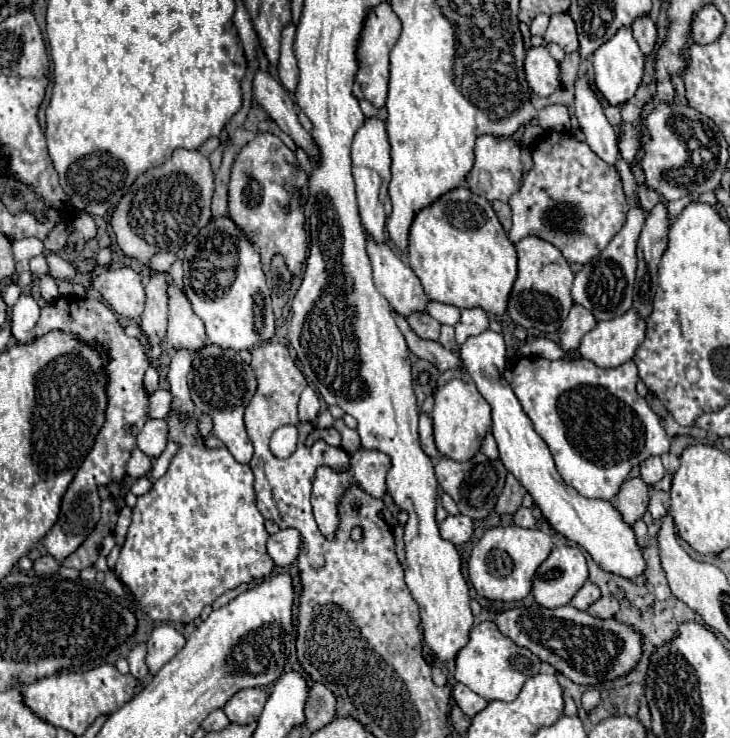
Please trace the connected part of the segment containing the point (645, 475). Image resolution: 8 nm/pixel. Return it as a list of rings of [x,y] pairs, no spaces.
[[[651,456],[651,458],[647,458],[641,464],[641,478],[649,486],[653,486],[655,482],[659,482],[663,478],[663,474],[665,474],[665,468],[663,468],[659,456]]]

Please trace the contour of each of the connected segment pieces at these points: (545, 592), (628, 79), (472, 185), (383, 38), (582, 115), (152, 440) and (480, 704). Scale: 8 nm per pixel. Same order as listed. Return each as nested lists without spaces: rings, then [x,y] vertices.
[[[555,546],[533,578],[533,598],[543,608],[569,604],[587,580],[587,560],[577,546]]]
[[[623,26],[617,30],[617,34],[601,44],[593,54],[593,72],[595,72],[595,86],[597,90],[609,100],[613,106],[621,106],[623,102],[631,100],[635,96],[635,90],[641,84],[643,78],[643,52],[639,50],[637,40],[633,38],[633,32],[629,26]]]
[[[483,134],[475,142],[475,164],[467,174],[467,186],[473,194],[487,198],[489,202],[499,200],[507,202],[519,188],[523,180],[523,164],[521,164],[521,144],[515,138],[491,136]]]
[[[387,2],[375,6],[367,20],[365,20],[365,28],[361,34],[361,46],[359,46],[359,74],[357,74],[357,82],[363,88],[365,100],[369,100],[375,108],[383,108],[385,100],[387,100],[387,86],[389,86],[389,52],[395,46],[397,38],[401,34],[401,20],[397,18],[397,14],[393,14],[391,6]]]
[[[581,74],[575,80],[575,116],[591,150],[605,162],[615,164],[619,152],[617,136],[603,114],[601,102],[591,88],[589,74]]]
[[[165,418],[147,420],[143,430],[137,434],[137,448],[151,458],[159,458],[167,446],[167,434],[169,434],[169,426]]]
[[[455,684],[455,688],[453,688],[453,698],[455,698],[457,706],[459,706],[467,716],[471,716],[471,718],[487,706],[487,700],[481,698],[479,694],[471,692],[465,684]]]

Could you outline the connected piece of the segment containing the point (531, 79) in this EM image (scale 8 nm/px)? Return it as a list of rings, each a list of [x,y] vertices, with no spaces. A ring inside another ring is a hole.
[[[545,46],[527,50],[525,58],[525,76],[531,90],[539,96],[551,96],[559,86],[559,64],[549,54]]]

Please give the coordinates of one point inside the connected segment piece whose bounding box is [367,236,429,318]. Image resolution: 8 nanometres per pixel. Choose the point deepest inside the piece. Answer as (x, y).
(396, 281)

